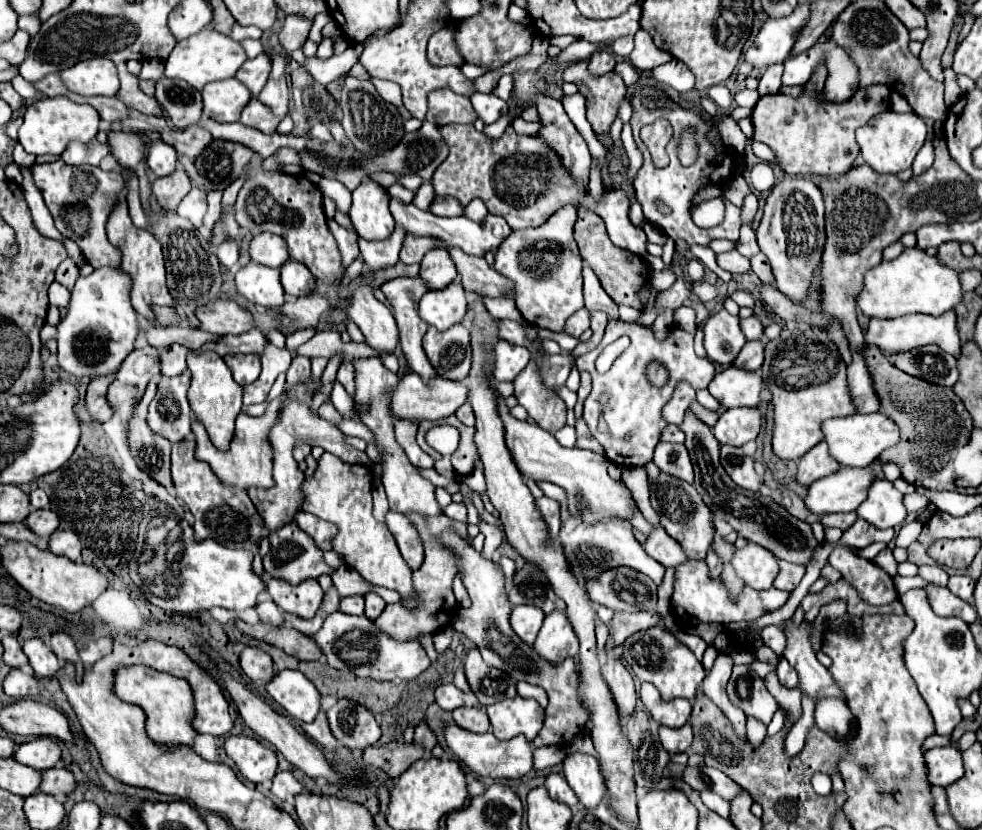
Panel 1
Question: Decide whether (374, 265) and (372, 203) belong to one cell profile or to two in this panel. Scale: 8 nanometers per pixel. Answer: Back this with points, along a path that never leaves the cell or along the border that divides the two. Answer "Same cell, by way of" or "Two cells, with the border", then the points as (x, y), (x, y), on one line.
Two cells, with the border (358, 238), (377, 241), (389, 240), (389, 237), (391, 237), (391, 234), (394, 232), (394, 229), (397, 225)

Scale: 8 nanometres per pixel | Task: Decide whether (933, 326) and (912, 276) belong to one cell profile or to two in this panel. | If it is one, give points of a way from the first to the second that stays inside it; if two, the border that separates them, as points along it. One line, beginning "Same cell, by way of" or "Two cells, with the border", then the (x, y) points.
Two cells, with the border (871, 319), (896, 319), (897, 317), (902, 317), (903, 315), (915, 313), (941, 316), (943, 313), (945, 313), (945, 311), (953, 310)

